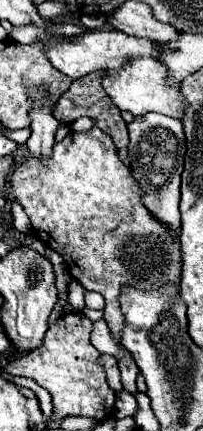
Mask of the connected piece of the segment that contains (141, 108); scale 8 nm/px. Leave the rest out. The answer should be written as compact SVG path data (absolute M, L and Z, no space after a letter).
M133 59L131 63L125 65L123 71L107 71L105 79L103 79L103 87L107 91L107 95L111 97L111 101L121 109L121 111L129 111L135 117L141 117L145 113L161 113L167 117L175 117L181 119L187 107L187 101L181 93L181 85L169 85L169 75L167 75L167 67L163 63L159 63L157 59Z

